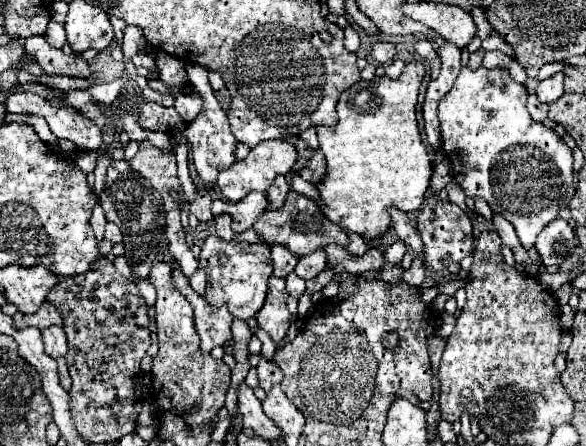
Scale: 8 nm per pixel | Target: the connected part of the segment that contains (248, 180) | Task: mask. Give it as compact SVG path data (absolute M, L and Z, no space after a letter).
M271 139L271 141L259 143L257 147L253 147L249 151L249 155L245 159L235 161L231 167L221 171L221 175L217 177L217 187L225 199L239 201L251 191L265 191L277 175L287 175L291 171L291 167L295 165L295 161L297 161L297 153L289 141Z

